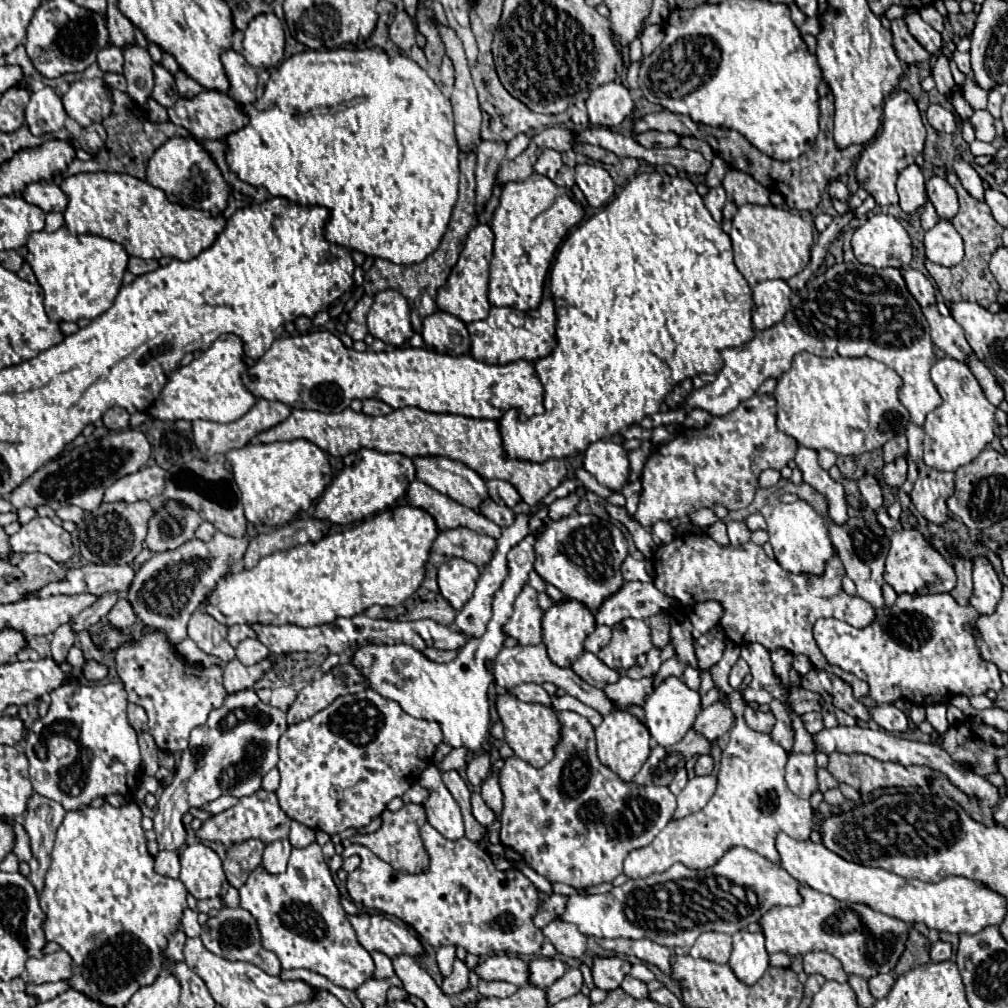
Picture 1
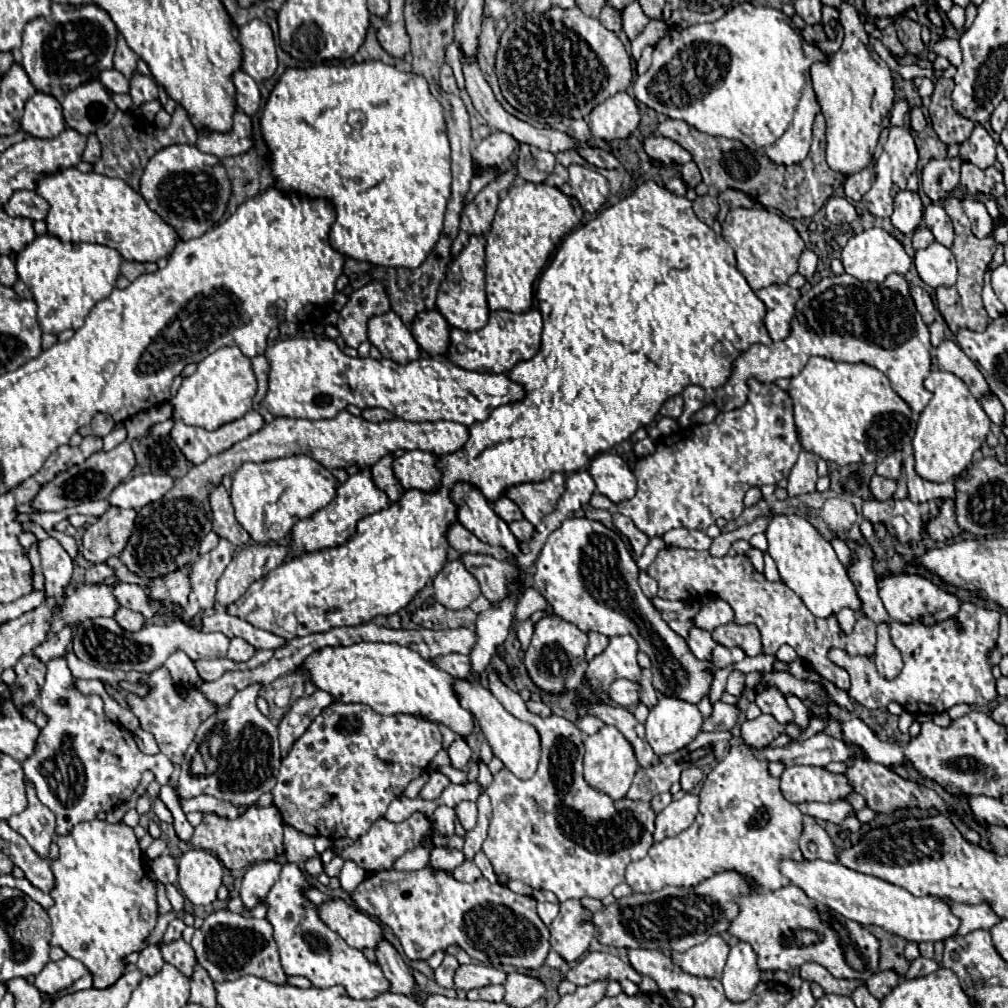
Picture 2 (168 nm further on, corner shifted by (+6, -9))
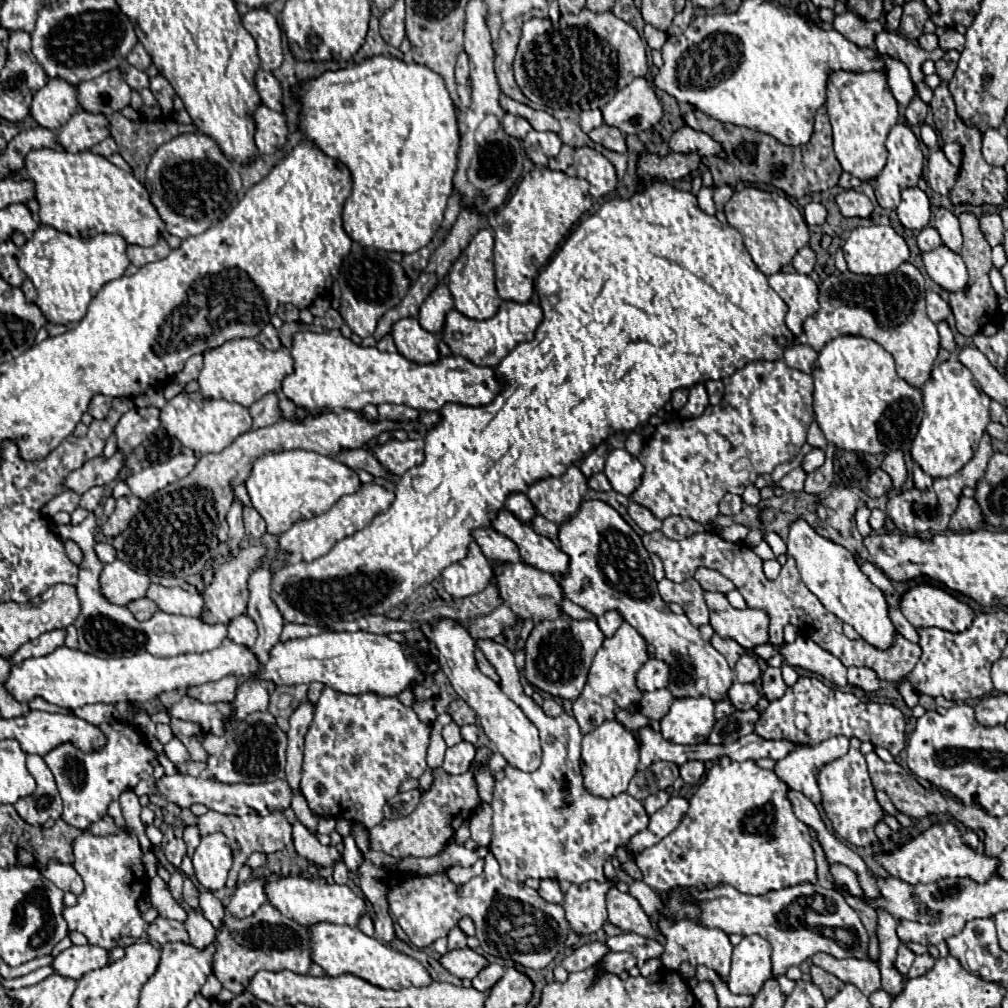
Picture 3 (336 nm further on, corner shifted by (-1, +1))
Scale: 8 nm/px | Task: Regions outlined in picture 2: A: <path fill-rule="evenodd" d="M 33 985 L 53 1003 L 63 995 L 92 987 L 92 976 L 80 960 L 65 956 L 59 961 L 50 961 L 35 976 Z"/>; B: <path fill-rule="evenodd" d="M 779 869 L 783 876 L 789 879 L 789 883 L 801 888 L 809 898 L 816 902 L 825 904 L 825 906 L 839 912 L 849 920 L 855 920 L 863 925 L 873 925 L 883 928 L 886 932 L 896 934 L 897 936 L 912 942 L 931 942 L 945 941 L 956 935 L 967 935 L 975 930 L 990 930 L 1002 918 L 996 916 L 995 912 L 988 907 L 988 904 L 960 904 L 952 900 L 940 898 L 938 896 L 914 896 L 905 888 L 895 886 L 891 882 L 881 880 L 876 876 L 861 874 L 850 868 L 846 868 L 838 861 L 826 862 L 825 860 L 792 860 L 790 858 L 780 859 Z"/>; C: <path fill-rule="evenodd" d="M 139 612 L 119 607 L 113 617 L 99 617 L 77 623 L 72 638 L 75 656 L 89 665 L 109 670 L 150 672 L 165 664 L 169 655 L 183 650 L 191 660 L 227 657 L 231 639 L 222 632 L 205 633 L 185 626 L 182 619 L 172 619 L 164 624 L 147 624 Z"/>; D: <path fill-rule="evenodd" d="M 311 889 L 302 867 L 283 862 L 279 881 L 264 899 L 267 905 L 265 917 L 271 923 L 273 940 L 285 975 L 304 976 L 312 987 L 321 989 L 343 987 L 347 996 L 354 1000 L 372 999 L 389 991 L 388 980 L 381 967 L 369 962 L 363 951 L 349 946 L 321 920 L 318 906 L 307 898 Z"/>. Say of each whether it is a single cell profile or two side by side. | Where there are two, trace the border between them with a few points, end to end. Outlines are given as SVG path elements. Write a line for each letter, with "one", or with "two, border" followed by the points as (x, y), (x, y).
A: two, border (88, 973), (67, 986), (47, 996)
B: two, border (948, 900), (951, 910), (960, 919), (956, 931), (957, 934)
C: two, border (113, 617), (126, 631), (137, 631), (144, 627)
D: one

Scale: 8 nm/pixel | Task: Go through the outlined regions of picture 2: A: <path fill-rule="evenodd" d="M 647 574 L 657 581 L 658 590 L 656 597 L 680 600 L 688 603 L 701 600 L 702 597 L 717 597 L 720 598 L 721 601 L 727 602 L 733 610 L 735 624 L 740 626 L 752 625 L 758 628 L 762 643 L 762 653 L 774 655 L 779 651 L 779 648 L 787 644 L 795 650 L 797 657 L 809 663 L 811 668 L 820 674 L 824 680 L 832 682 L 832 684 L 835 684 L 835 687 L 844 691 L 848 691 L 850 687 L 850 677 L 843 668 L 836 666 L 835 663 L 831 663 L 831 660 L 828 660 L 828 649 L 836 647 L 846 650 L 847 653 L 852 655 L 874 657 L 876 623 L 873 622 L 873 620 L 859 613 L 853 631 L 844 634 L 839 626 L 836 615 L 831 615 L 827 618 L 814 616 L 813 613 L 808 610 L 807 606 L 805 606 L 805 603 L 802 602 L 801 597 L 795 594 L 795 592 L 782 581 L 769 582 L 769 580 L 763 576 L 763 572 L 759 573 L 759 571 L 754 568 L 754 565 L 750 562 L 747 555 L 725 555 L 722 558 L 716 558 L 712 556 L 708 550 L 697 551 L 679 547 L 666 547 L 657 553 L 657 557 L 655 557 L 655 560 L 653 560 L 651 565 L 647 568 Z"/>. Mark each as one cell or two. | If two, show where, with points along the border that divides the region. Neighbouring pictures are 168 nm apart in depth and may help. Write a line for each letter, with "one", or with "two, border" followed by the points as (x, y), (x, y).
A: one

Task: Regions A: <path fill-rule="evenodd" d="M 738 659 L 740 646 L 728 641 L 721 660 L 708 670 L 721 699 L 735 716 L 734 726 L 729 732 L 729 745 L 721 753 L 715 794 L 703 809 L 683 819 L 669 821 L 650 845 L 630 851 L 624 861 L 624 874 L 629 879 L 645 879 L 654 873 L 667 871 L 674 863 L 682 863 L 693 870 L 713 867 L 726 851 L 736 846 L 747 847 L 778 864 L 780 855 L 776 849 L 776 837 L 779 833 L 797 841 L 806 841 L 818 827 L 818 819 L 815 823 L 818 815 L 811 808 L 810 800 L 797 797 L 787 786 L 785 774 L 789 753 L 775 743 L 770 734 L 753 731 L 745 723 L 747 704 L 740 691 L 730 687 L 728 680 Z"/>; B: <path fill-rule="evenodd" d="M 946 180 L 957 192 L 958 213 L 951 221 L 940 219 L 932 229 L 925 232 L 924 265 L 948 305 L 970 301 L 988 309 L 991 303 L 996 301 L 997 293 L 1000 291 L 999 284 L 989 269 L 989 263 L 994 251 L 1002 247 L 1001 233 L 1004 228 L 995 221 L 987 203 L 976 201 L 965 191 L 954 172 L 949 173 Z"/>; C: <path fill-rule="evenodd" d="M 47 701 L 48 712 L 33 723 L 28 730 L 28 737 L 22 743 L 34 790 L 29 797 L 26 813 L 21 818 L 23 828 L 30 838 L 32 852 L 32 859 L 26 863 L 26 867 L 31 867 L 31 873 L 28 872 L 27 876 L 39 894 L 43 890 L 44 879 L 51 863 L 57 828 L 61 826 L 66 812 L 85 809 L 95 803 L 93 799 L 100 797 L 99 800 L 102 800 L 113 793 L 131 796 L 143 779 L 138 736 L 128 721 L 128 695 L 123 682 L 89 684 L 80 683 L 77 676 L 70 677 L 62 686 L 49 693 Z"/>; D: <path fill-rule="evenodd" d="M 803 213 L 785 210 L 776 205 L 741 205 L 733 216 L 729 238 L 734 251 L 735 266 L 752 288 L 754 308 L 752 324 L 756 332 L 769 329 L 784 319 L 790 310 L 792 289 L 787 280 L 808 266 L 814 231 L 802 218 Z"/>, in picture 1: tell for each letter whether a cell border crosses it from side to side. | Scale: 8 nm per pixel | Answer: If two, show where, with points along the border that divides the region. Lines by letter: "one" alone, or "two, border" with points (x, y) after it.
A: one
B: two, border (951, 221), (962, 240), (962, 258), (953, 266), (942, 266), (926, 260)
C: two, border (33, 792), (56, 800), (66, 811)
D: two, border (786, 281), (783, 278), (760, 280), (751, 287)

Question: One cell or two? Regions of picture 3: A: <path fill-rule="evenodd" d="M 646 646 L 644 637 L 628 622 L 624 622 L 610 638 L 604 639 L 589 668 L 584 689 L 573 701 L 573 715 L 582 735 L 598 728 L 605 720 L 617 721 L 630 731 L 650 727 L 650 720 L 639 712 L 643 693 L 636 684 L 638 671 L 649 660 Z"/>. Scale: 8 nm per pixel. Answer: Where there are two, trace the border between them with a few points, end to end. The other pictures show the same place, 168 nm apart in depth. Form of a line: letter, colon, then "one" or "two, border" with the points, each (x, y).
A: two, border (638, 711), (631, 712), (621, 709), (615, 715), (617, 720)

